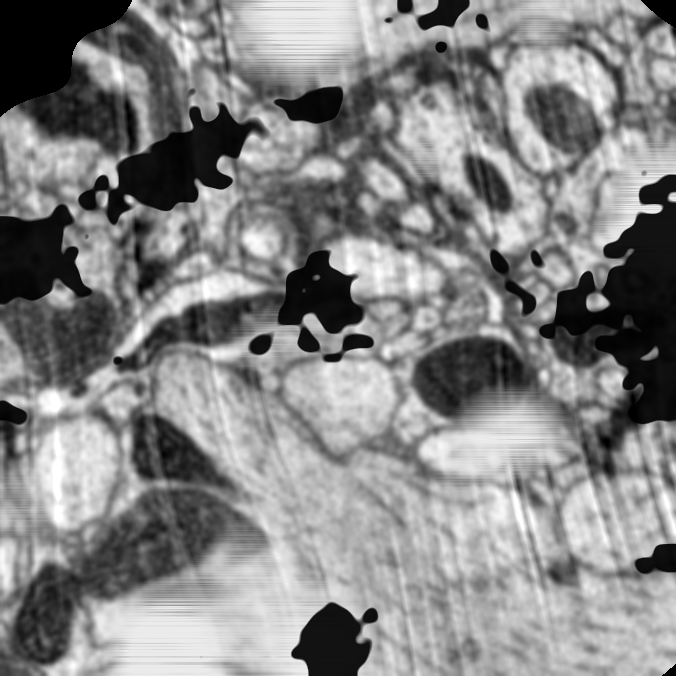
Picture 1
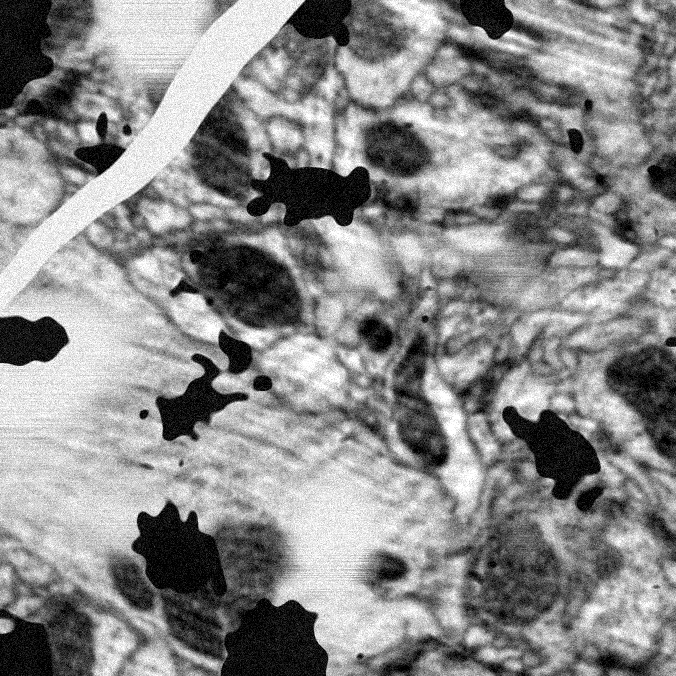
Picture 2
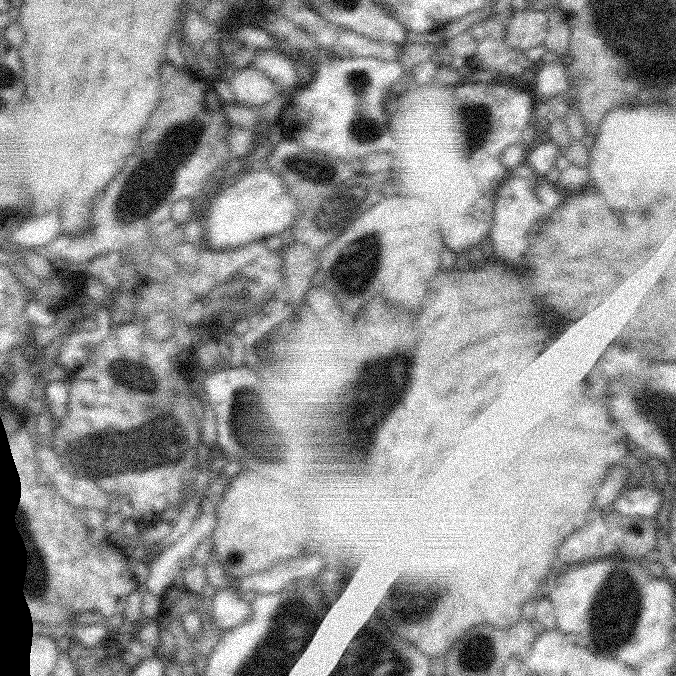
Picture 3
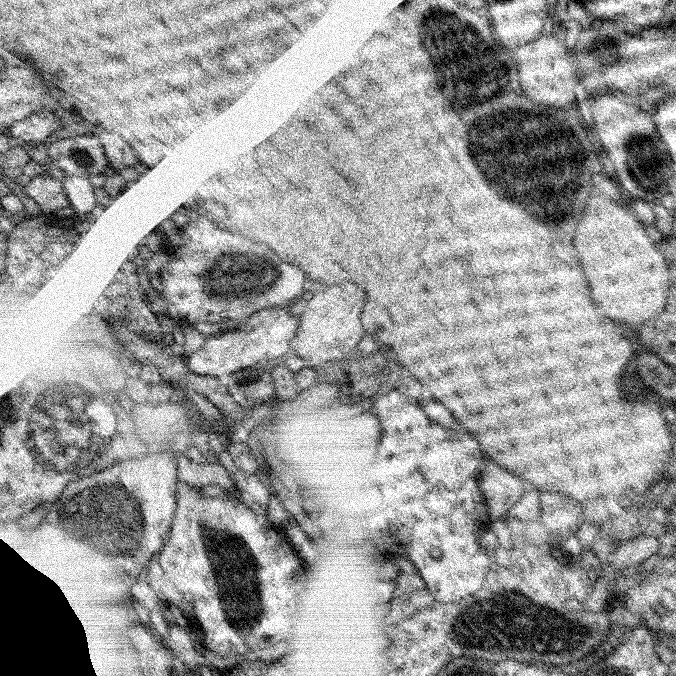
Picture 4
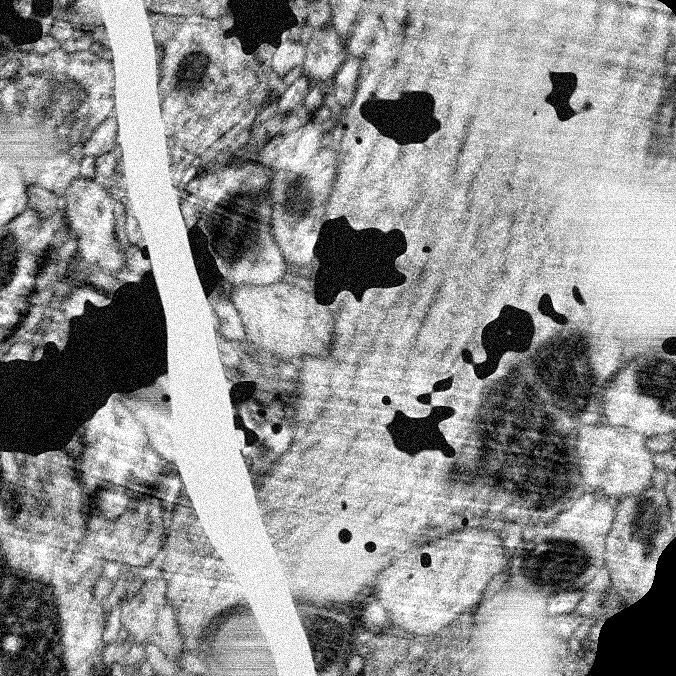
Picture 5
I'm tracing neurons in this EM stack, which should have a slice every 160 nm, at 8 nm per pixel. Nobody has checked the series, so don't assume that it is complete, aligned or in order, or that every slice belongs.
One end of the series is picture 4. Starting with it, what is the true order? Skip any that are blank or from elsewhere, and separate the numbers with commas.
4, 5, 2, 1, 3

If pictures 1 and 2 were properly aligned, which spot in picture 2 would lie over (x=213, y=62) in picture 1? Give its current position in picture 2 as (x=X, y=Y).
(x=646, y=277)

